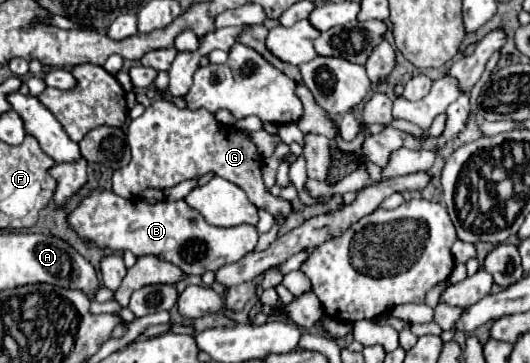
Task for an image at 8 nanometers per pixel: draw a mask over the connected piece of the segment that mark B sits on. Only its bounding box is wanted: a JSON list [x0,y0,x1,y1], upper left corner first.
[67,189,257,275]

